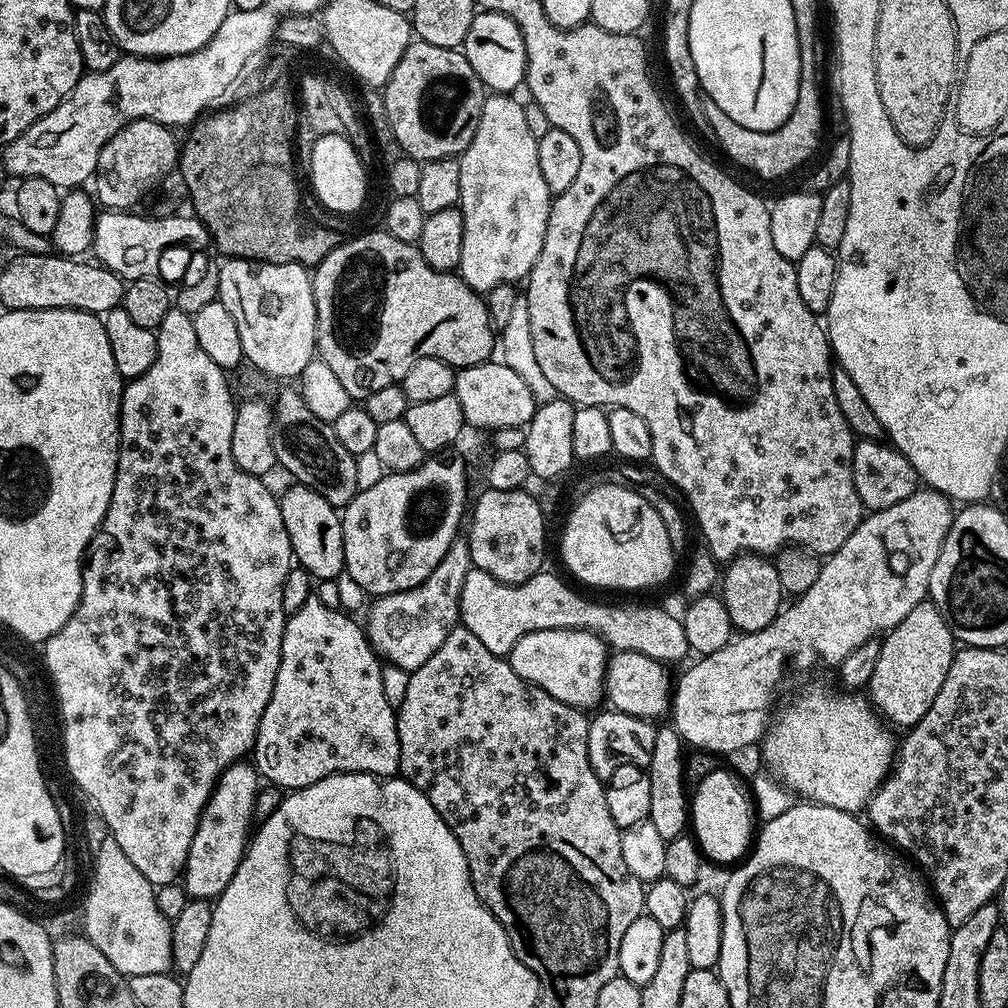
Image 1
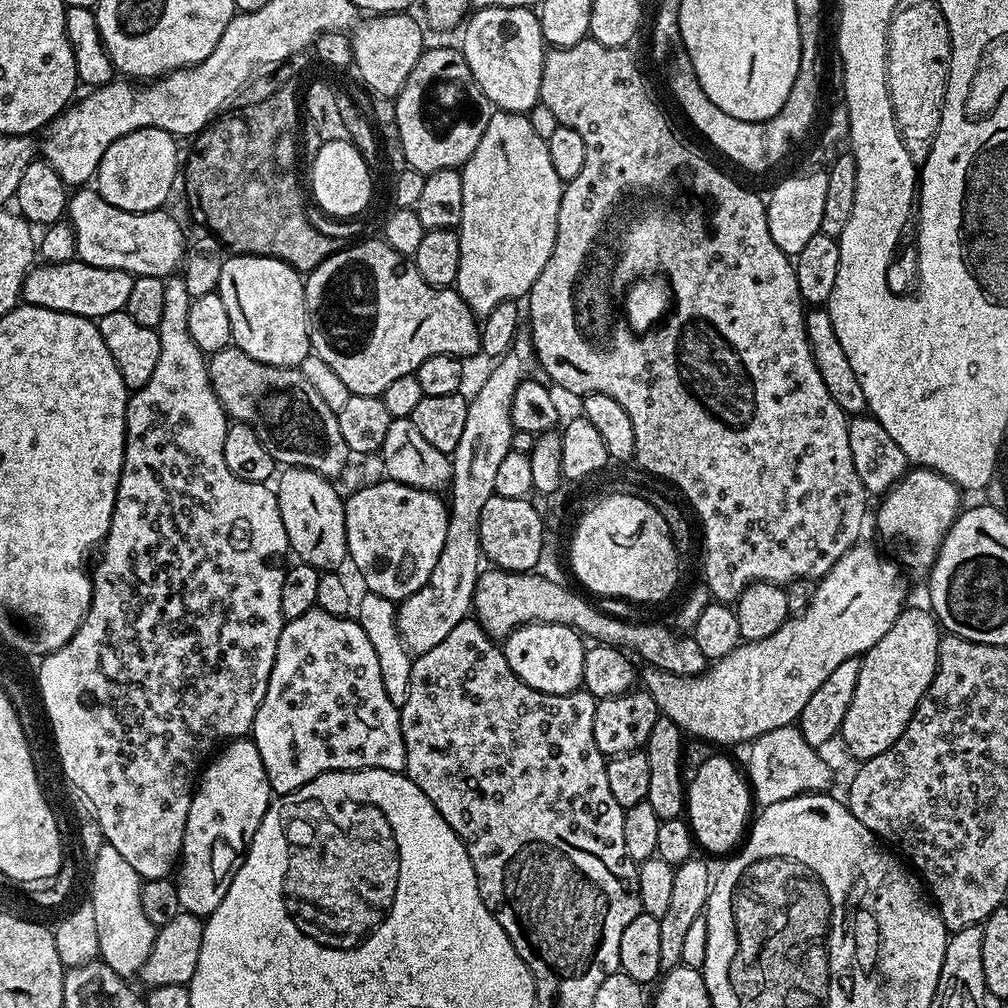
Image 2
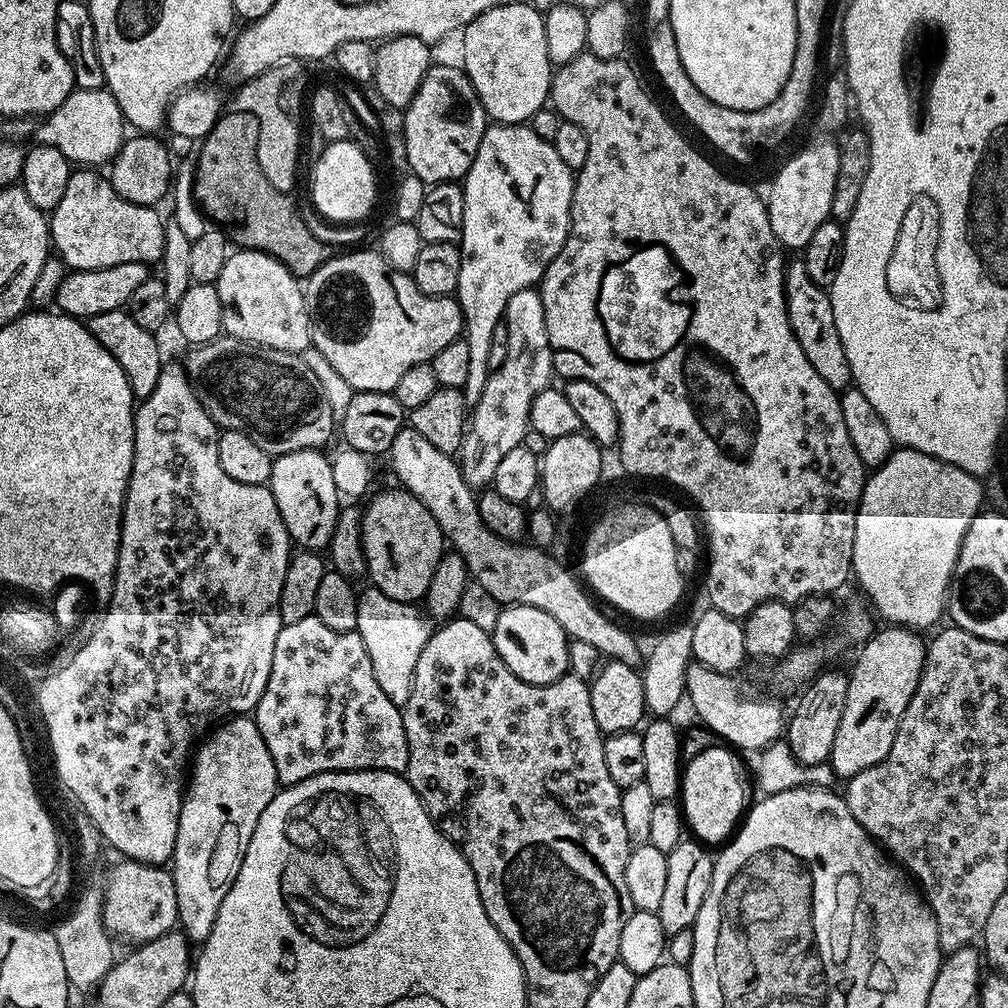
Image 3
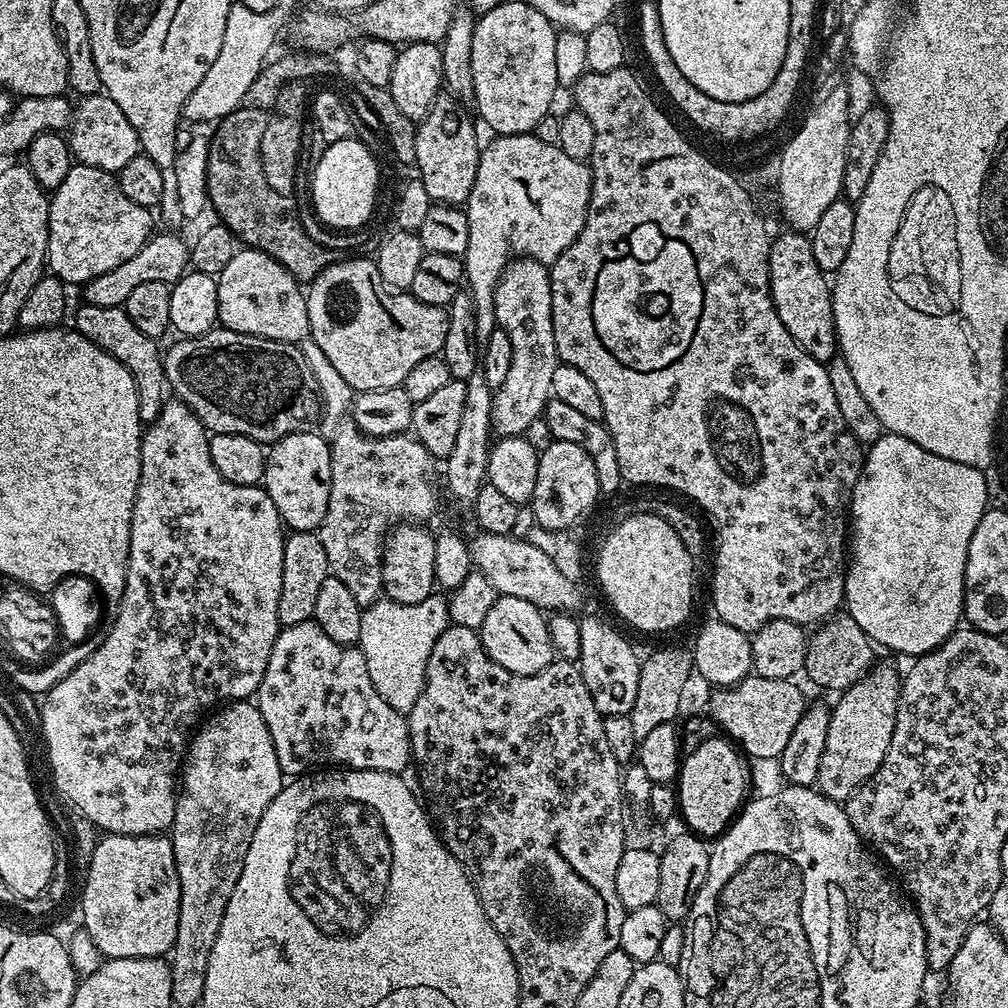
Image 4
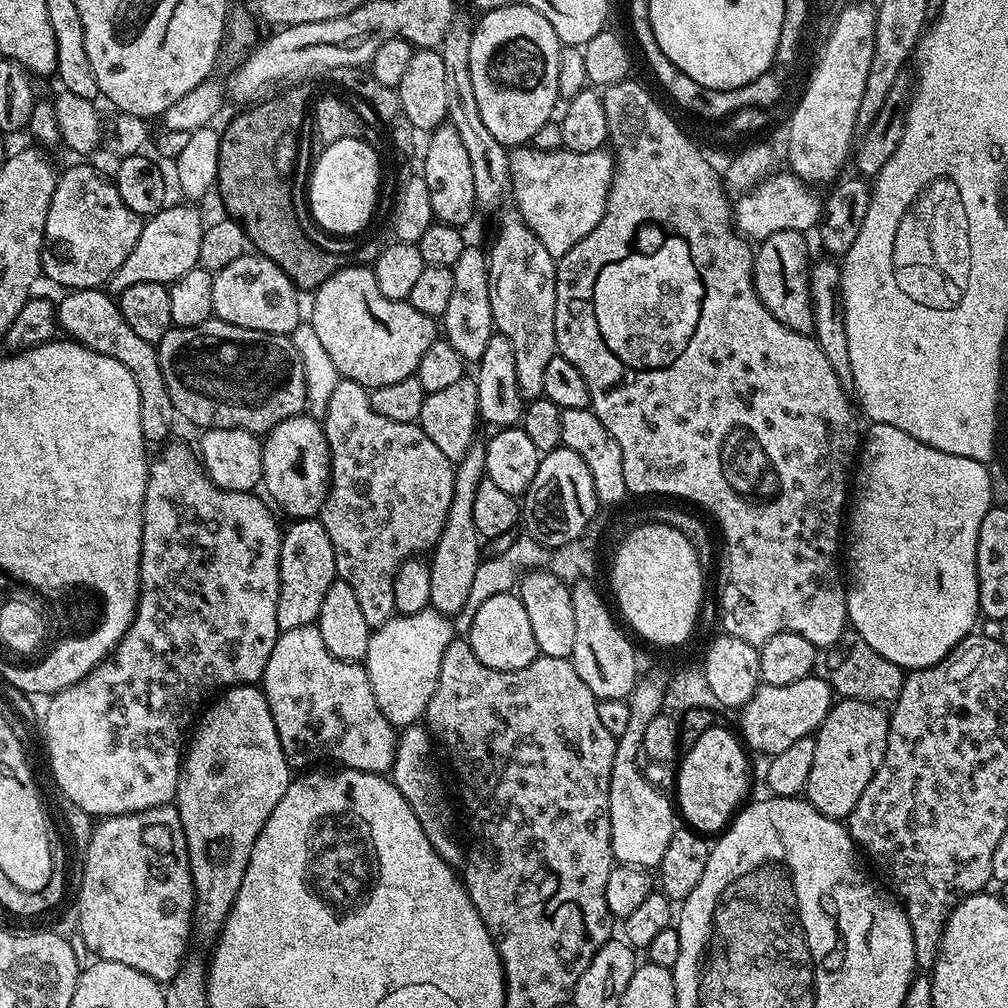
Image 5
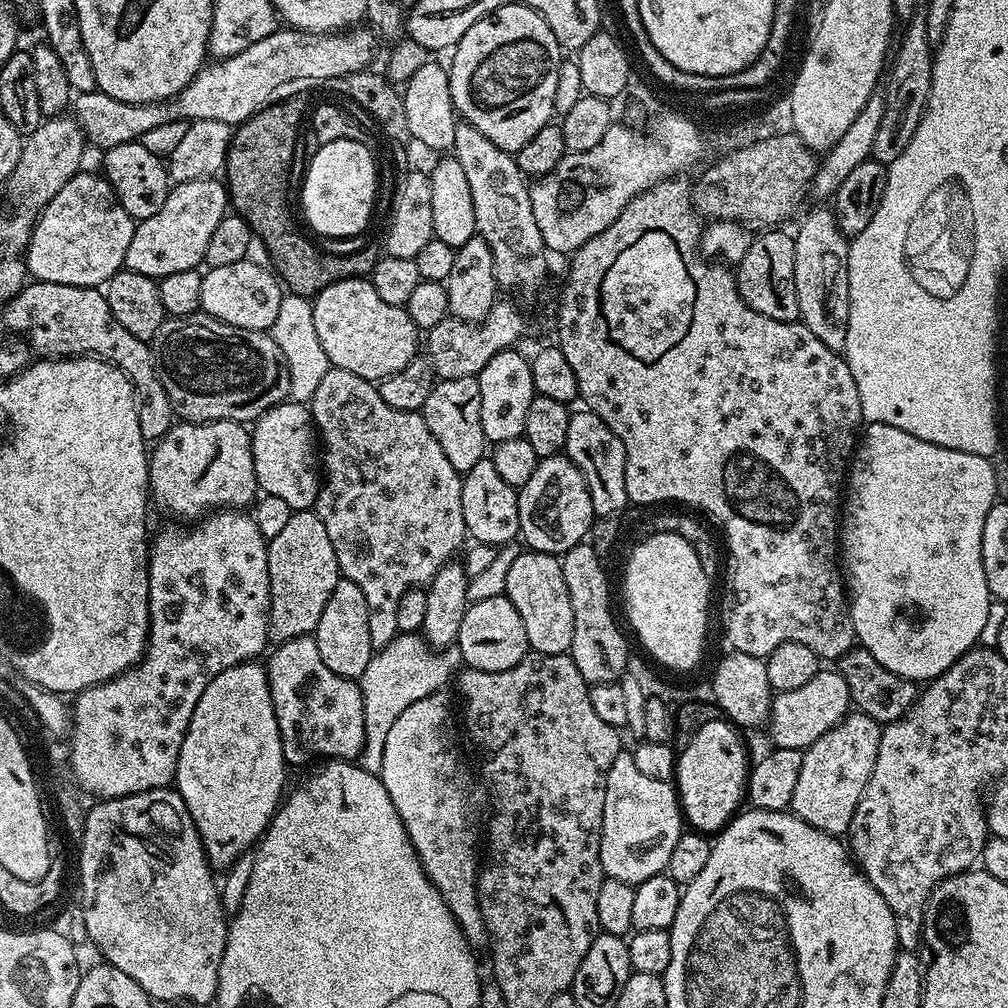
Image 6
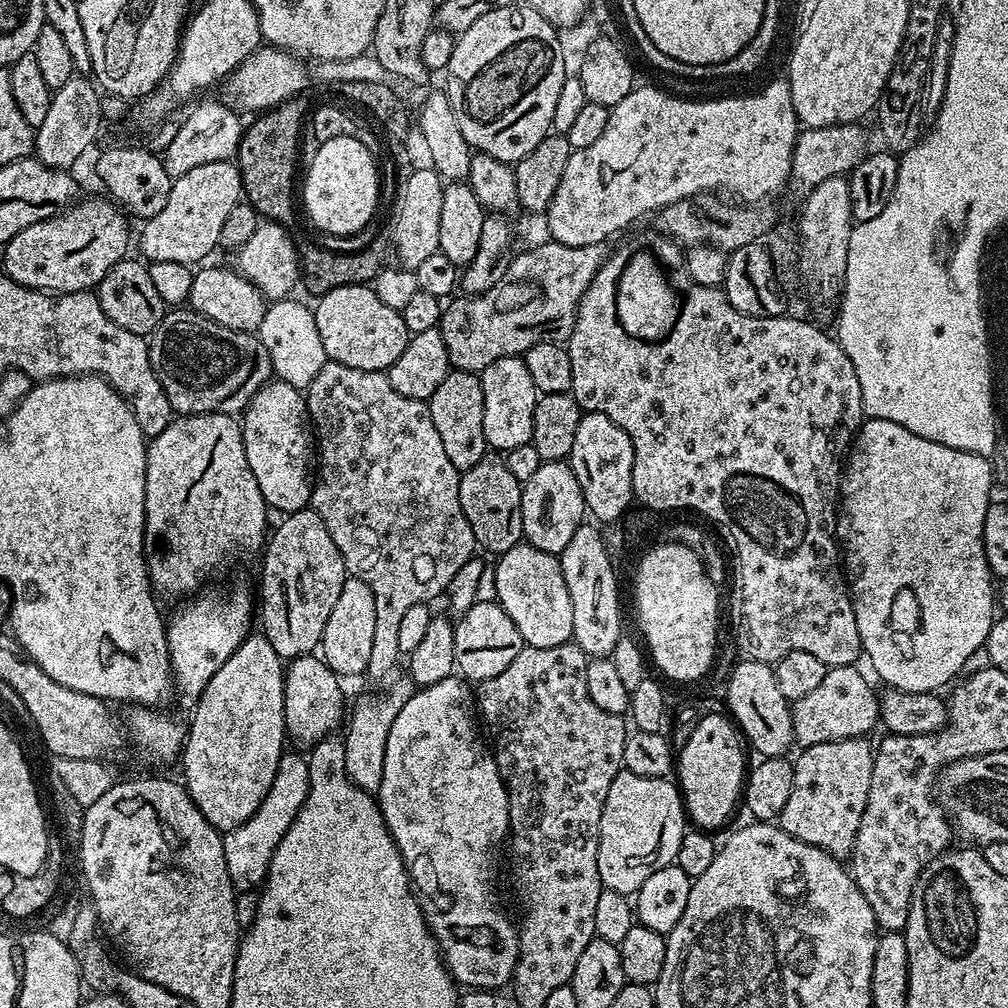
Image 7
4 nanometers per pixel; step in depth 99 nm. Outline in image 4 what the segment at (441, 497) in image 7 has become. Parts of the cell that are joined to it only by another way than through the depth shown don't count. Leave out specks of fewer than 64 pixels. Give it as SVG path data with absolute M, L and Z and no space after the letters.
M345 422L330 437L332 481L326 518L318 535L326 550L328 571L350 590L361 610L381 599L384 541L398 524L428 522L436 512L432 485L434 457L411 434L369 436L354 422Z

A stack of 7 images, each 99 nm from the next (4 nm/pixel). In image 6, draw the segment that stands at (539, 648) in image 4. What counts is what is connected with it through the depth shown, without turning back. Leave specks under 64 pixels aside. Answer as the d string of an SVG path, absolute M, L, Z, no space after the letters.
M505 595L469 603L466 618L462 618L462 630L458 630L455 647L459 648L461 661L467 667L487 672L510 670L510 666L518 666L521 658L530 651L526 626L522 626L518 610L514 610Z

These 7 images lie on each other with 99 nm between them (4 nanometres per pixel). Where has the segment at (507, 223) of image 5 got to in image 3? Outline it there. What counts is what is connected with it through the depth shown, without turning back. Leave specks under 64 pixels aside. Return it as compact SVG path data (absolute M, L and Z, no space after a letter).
M536 288L518 290L514 298L504 311L502 321L508 331L508 345L506 346L506 362L489 371L486 390L482 390L482 398L478 400L470 412L470 423L464 433L464 441L458 453L460 472L464 480L473 490L484 490L489 487L498 471L502 458L510 454L510 450L521 447L524 443L524 436L530 430L530 410L534 398L543 388L549 387L554 380L554 369L552 367L552 347L550 338L546 334L546 310L542 310L542 298Z

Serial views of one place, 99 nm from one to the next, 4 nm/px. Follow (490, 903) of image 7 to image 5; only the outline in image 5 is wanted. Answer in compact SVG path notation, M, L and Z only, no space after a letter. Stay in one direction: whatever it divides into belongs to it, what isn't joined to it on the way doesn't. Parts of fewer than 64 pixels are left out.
M420 722L409 724L407 728L399 733L396 742L396 757L392 763L390 779L392 785L402 794L402 798L406 798L406 802L410 802L410 806L414 810L414 814L426 834L426 838L430 840L432 849L448 864L456 866L459 865L462 860L462 844L461 841L459 844L459 842L452 837L452 820L448 817L448 804L444 801L444 788L440 785L439 778L436 777L435 766L432 765L432 748L434 749L434 741L432 737L428 735L427 727Z

